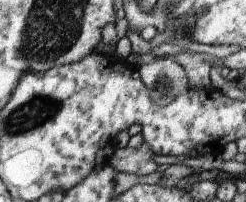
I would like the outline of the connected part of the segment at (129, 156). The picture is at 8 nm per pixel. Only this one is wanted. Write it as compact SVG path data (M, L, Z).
M143 142L139 148L116 149L109 158L111 165L119 172L133 175L149 175L156 171L157 164L153 157L155 153L150 150L147 142Z

